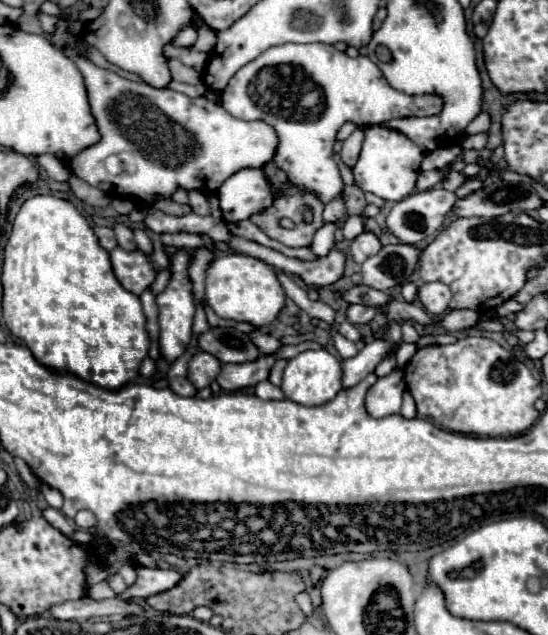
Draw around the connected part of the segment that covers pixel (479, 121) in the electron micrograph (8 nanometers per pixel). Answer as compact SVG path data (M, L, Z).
M482 112L478 118L474 118L474 122L472 122L470 128L472 128L472 132L466 132L468 136L478 134L478 132L488 132L488 128L490 128L490 114Z

